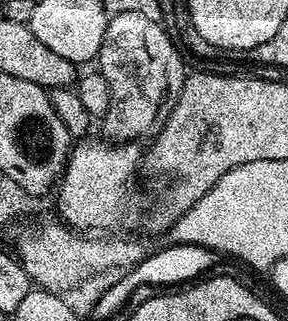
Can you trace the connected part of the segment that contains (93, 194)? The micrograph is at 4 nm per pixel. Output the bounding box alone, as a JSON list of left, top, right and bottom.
[56,138,143,233]

